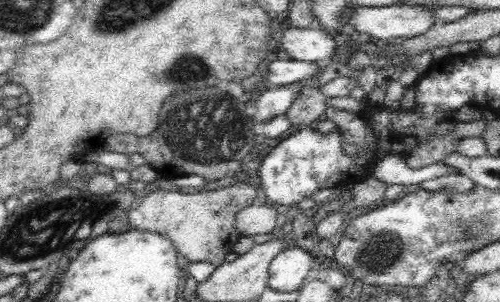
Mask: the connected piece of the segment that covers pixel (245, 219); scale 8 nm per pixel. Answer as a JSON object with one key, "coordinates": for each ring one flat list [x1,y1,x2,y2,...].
{"coordinates":[[260,201,239,209,234,218,234,226,242,236,267,234,275,230,277,215,273,207]]}

